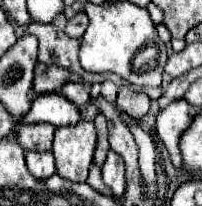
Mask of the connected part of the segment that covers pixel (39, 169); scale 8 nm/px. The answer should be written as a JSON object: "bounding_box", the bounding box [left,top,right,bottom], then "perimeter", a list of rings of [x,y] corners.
{"bounding_box":[25,151,55,179],"perimeter":[[[27,151],[25,153],[27,159],[27,167],[29,171],[37,177],[37,179],[47,179],[55,173],[55,165],[53,165],[53,153],[51,151]]]}

